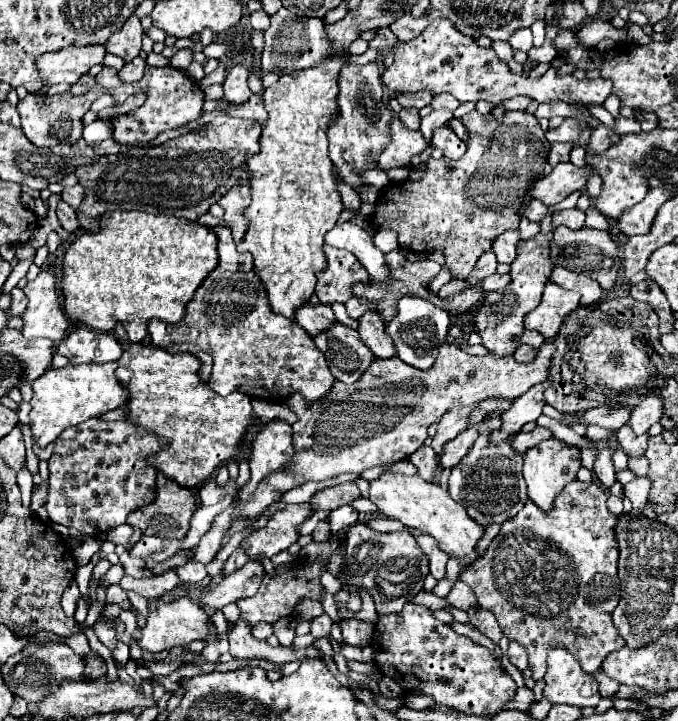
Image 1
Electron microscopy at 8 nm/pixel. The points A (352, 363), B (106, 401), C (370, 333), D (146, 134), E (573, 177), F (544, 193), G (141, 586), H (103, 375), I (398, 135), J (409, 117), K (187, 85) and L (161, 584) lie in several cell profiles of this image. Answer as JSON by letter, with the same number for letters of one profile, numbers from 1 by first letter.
{"A":1,"B":2,"C":3,"D":4,"E":5,"F":5,"G":6,"H":2,"I":7,"J":8,"K":4,"L":6}

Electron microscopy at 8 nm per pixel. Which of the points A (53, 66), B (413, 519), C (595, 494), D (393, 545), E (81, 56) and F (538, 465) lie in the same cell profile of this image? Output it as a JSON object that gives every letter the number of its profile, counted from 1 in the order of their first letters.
{"A":1,"B":2,"C":3,"D":4,"E":1,"F":5}

